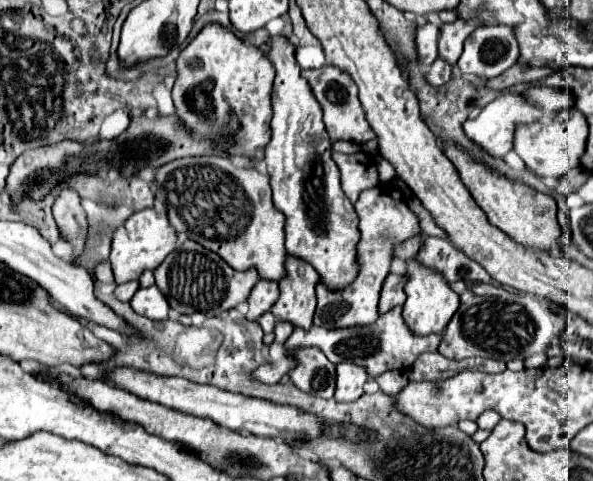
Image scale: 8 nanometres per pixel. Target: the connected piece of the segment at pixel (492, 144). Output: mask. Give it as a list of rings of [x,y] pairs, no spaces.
[[[501,94],[493,102],[489,102],[475,118],[463,122],[463,132],[465,136],[477,144],[481,150],[491,154],[493,158],[505,158],[507,152],[513,148],[513,130],[515,124],[527,124],[527,122],[537,122],[545,112],[541,108],[535,108],[531,102],[521,98],[519,94]]]

